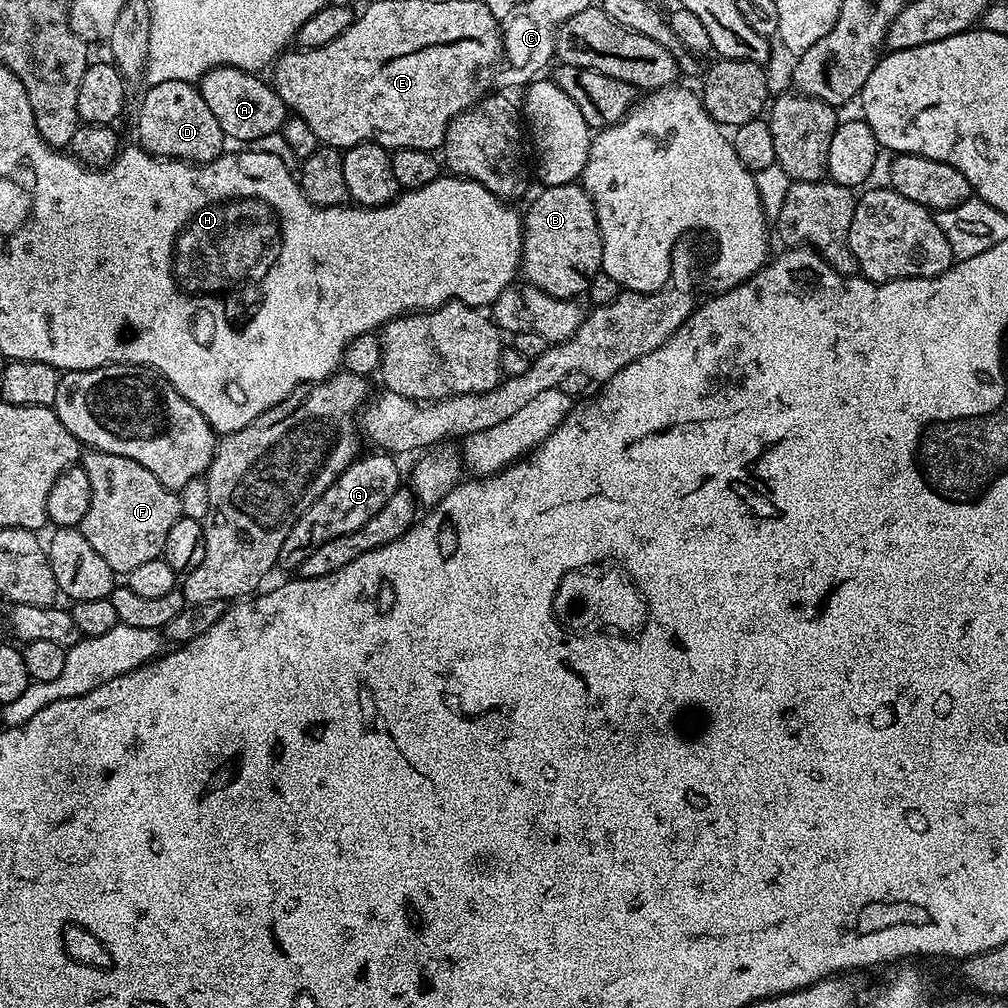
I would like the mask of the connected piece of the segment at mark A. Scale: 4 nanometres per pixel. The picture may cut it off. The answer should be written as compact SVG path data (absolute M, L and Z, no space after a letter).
M225 64L220 68L210 69L200 77L198 87L202 98L206 98L206 106L210 106L214 118L218 118L218 126L222 126L229 141L251 142L283 129L284 121L290 115L290 109L284 99L276 93L275 87L267 79L266 81L260 79L264 78Z

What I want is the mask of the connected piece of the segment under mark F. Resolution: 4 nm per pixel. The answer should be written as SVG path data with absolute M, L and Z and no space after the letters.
M88 448L82 456L82 466L86 470L86 478L90 478L90 510L86 510L86 518L78 526L80 532L94 546L99 554L110 566L110 570L117 574L133 572L145 562L158 560L163 557L166 538L182 515L180 500L173 489L162 486L146 466L134 462L134 458L122 458L122 454L110 454L97 448Z

